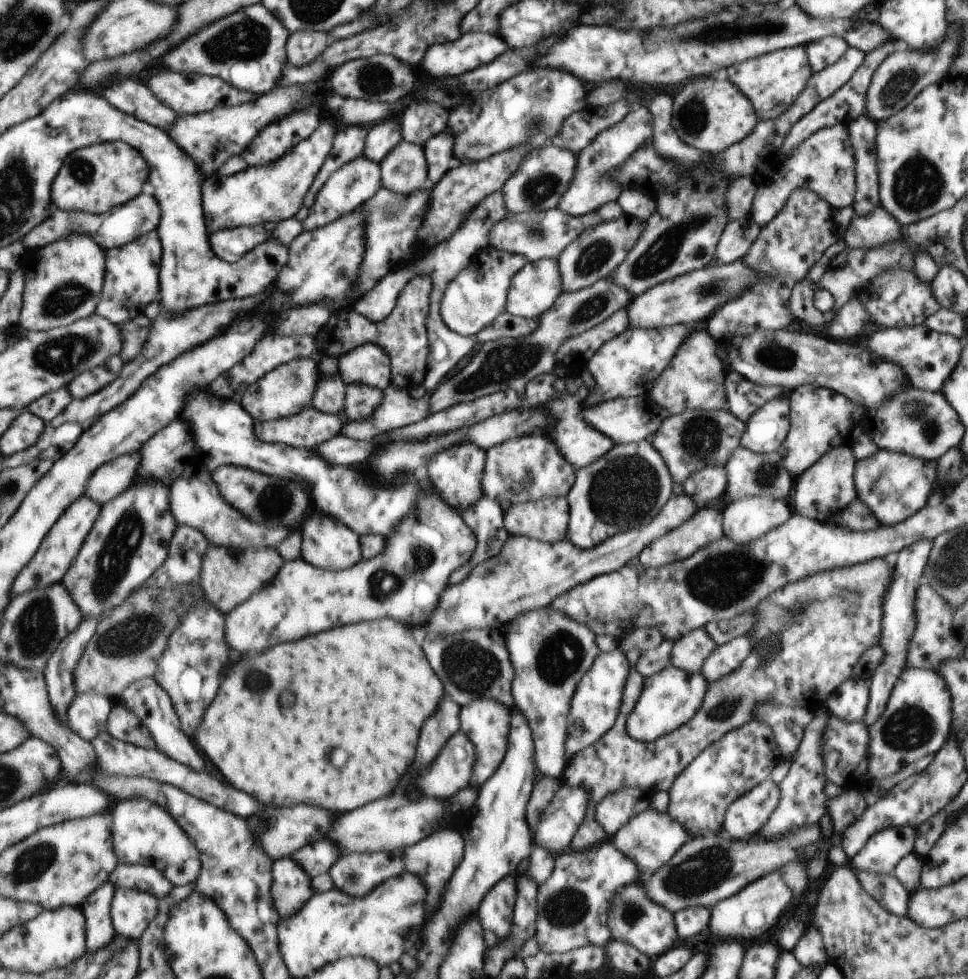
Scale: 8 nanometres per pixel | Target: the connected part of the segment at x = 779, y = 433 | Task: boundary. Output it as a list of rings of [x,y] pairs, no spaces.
[[[774,398],[750,416],[740,448],[755,453],[777,451],[789,431],[790,399]]]

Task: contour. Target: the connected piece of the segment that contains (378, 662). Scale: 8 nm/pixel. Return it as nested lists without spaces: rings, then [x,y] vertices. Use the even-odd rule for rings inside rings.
[[[382,618],[382,620],[372,620],[372,622],[360,622],[360,624],[328,630],[328,632],[322,632],[318,636],[304,638],[300,642],[280,644],[280,646],[264,652],[264,654],[248,656],[242,662],[238,662],[232,668],[232,672],[228,674],[226,686],[224,686],[223,682],[221,693],[218,694],[214,706],[210,706],[204,724],[198,728],[196,740],[200,742],[202,750],[206,750],[206,756],[212,758],[214,764],[220,768],[220,772],[226,776],[226,780],[230,780],[240,790],[256,794],[264,804],[270,804],[270,806],[296,806],[296,804],[308,802],[308,804],[326,806],[326,808],[330,808],[334,812],[348,812],[348,810],[354,810],[358,806],[364,806],[370,800],[384,798],[384,796],[388,796],[396,788],[400,776],[408,770],[408,766],[414,760],[416,742],[418,742],[418,734],[420,734],[422,722],[447,697],[447,695],[442,696],[442,692],[444,692],[444,683],[434,674],[434,670],[430,668],[424,652],[414,642],[408,625],[404,626],[404,624],[400,624],[400,622],[392,620],[392,618],[390,620]],[[288,690],[296,692],[296,706],[294,708],[286,706],[282,702],[284,694],[288,694]],[[336,750],[346,750],[346,764],[342,768],[338,768],[332,762],[332,754]]]

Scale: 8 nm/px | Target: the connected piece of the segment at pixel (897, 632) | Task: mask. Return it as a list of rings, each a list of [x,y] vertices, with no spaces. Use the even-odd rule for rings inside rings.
[[[920,540],[914,546],[910,546],[910,550],[902,550],[902,554],[898,554],[898,560],[894,566],[894,582],[890,582],[890,590],[886,592],[886,598],[884,598],[886,608],[884,608],[882,638],[879,644],[880,648],[884,650],[884,658],[882,658],[880,666],[876,668],[876,672],[872,673],[872,678],[868,683],[869,706],[864,720],[867,728],[870,728],[884,714],[884,708],[886,708],[892,687],[897,683],[900,674],[906,667],[908,642],[910,642],[910,638],[914,634],[914,626],[916,626],[916,620],[914,620],[916,618],[916,614],[914,614],[916,590],[922,581],[930,551],[930,540]]]

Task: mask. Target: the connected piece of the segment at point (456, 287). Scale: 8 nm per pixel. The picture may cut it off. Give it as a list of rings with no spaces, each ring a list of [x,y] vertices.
[[[486,247],[480,256],[472,258],[468,268],[456,276],[456,280],[446,288],[440,314],[450,330],[462,335],[477,335],[490,326],[498,316],[506,311],[507,294],[512,277],[528,264],[528,259],[520,254]]]

